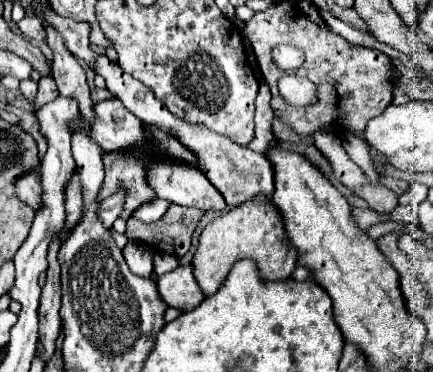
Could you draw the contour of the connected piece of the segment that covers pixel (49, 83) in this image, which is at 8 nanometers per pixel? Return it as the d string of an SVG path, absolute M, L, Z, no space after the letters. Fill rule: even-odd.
M41 76L41 80L39 80L39 92L37 92L37 100L35 100L35 110L39 110L49 100L55 100L55 96L59 96L55 78L53 76Z

